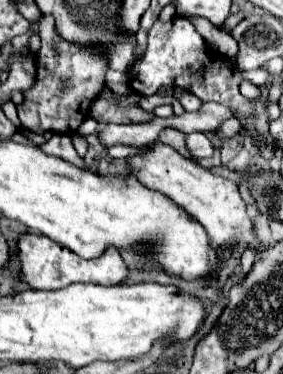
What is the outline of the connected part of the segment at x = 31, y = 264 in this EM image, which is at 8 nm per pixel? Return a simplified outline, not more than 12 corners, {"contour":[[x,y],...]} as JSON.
{"contour":[[22,235],[22,279],[54,291],[72,283],[118,285],[116,249],[82,259],[56,241]]}

